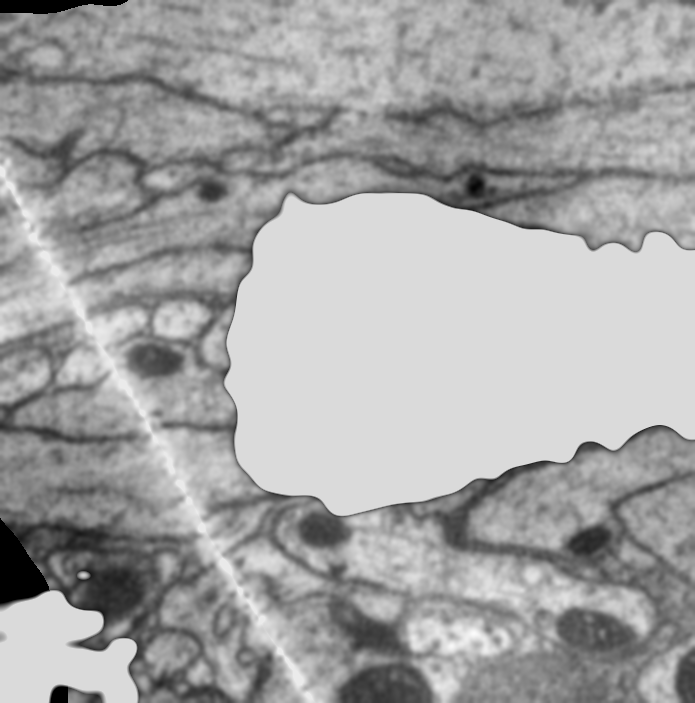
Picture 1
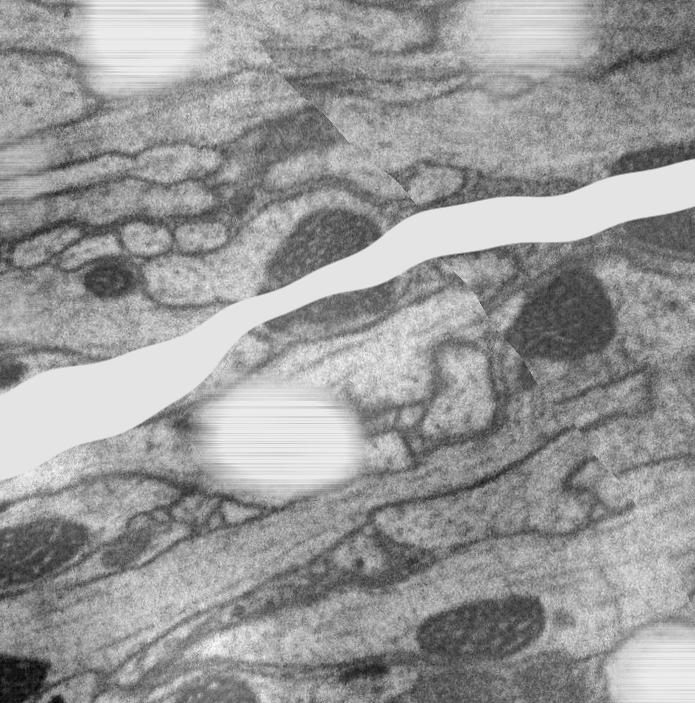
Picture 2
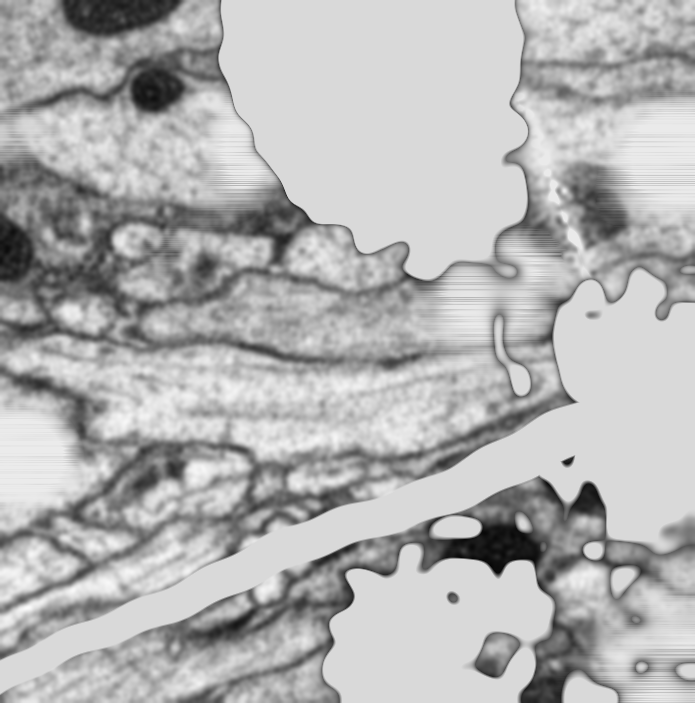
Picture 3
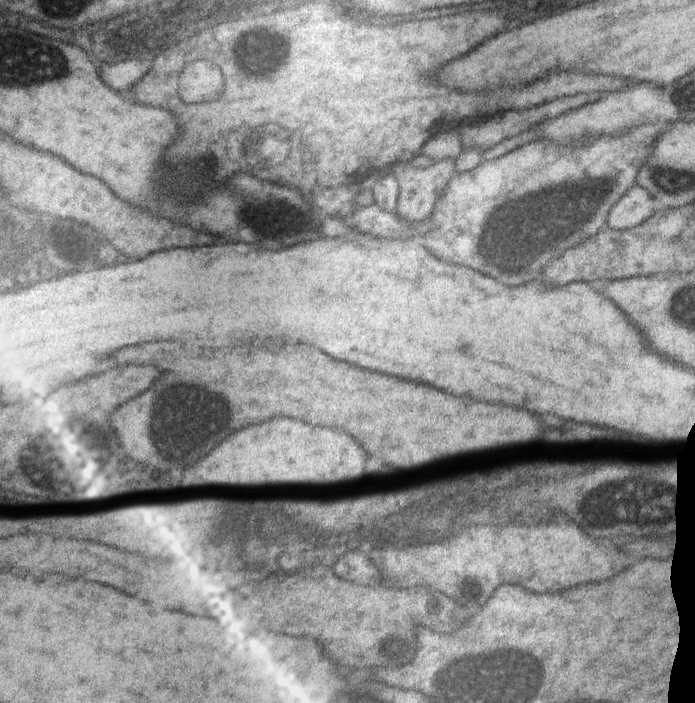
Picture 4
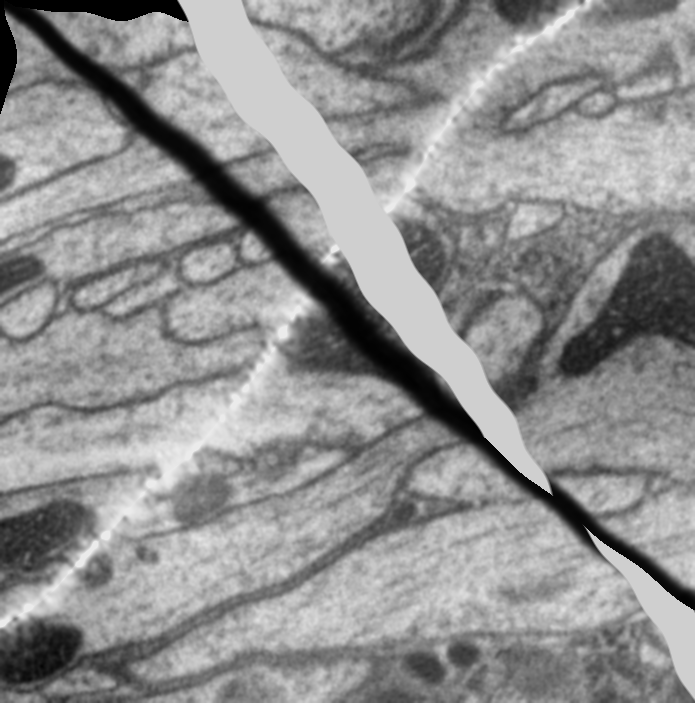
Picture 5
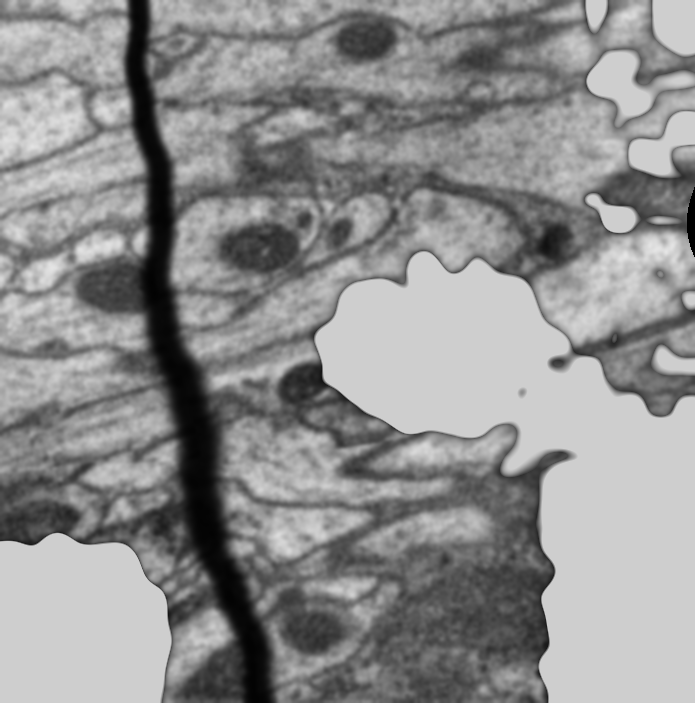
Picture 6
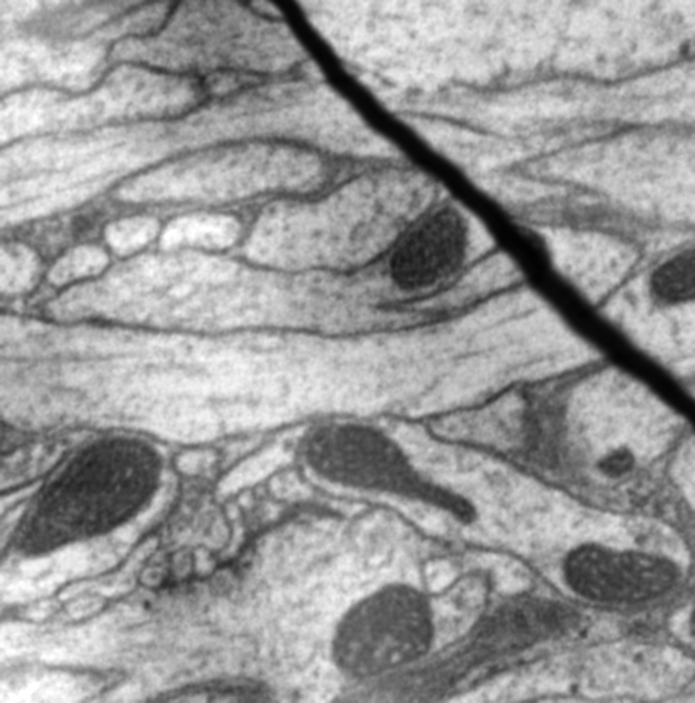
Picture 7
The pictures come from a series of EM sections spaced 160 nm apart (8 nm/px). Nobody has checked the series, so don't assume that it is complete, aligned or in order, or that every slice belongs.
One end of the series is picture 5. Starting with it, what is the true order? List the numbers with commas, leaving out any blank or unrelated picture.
5, 2, 6, 1, 7, 4, 3

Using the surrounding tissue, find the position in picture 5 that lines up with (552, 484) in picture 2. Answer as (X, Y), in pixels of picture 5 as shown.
(628, 450)

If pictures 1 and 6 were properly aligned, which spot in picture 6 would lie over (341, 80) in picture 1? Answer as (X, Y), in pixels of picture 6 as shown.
(248, 9)

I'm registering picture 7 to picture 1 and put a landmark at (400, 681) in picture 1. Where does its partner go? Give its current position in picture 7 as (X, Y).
(397, 608)

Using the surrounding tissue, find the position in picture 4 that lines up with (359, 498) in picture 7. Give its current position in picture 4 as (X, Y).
(288, 181)

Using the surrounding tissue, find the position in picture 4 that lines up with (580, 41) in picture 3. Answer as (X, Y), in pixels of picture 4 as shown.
(37, 598)

